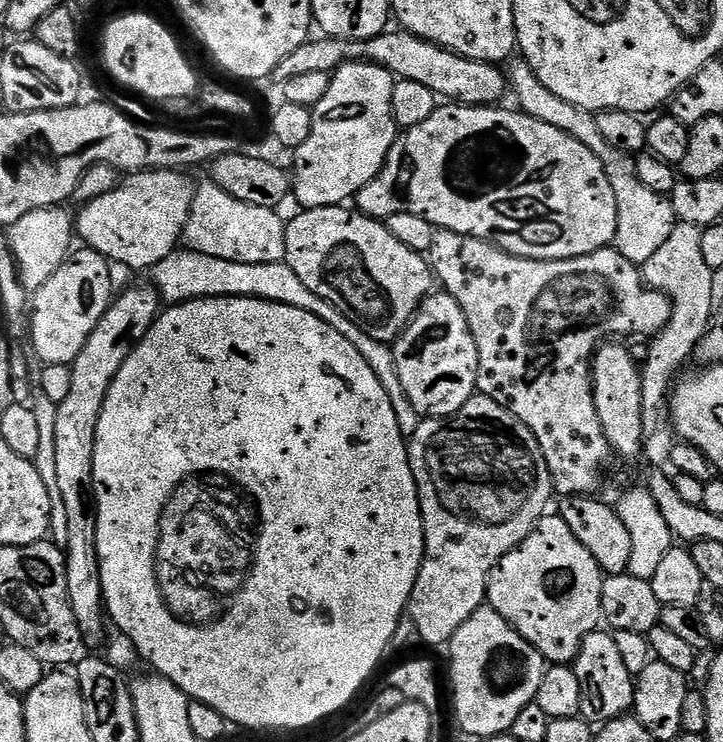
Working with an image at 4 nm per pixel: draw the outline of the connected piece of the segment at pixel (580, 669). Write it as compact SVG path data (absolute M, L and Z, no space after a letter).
M608 630L592 632L580 644L574 667L578 678L578 690L582 690L580 716L593 726L603 726L612 720L618 720L632 707L636 682L622 663L618 645L614 643L614 635Z

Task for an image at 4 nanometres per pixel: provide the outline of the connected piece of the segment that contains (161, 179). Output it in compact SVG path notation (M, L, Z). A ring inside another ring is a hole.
M149 170L129 175L127 179L116 185L110 194L102 194L102 198L94 198L89 204L79 209L74 220L74 228L84 239L87 247L102 254L113 265L125 264L128 268L155 268L162 258L166 258L174 250L172 244L172 176L168 170Z

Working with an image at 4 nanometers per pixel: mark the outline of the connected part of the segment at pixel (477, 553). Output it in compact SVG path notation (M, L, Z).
M479 394L470 397L466 406L462 406L462 410L458 410L452 416L433 416L421 419L418 430L410 438L408 457L414 474L414 482L418 486L422 522L424 523L424 561L412 591L410 613L417 637L421 636L428 644L447 645L451 641L452 635L462 626L462 622L466 622L466 618L470 618L470 614L477 612L485 603L488 595L488 577L496 569L499 560L507 552L518 547L532 533L541 516L549 511L548 499L553 499L554 496L552 479L550 478L550 470L546 466L546 458L542 454L534 434L530 434L528 427L522 422L518 422L518 418L514 418L514 414L510 414L510 410L506 410L501 404L494 402L494 398Z

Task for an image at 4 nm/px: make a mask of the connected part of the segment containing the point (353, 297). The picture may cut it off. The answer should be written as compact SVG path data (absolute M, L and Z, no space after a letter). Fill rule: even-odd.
M347 207L309 208L297 211L297 216L287 221L285 230L284 260L302 278L306 290L314 290L318 298L330 302L354 326L361 328L370 338L391 345L400 337L420 309L420 303L433 291L434 277L425 257L419 252L402 246L394 234L390 234L387 223L378 221L373 216L365 216L359 210L347 212Z

